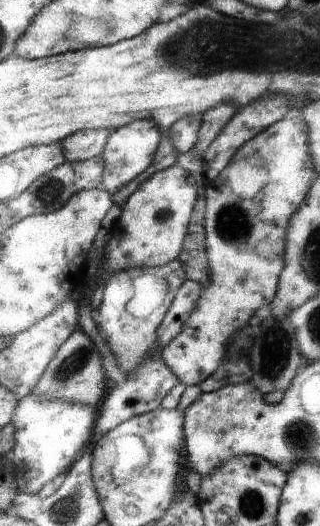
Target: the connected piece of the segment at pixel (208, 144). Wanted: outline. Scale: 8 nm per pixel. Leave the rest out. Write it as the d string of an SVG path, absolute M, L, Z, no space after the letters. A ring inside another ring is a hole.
M223 104L204 115L200 138L195 147L203 161L208 151L212 149L213 143L220 137L220 133L232 122L237 111L239 109L234 104Z

